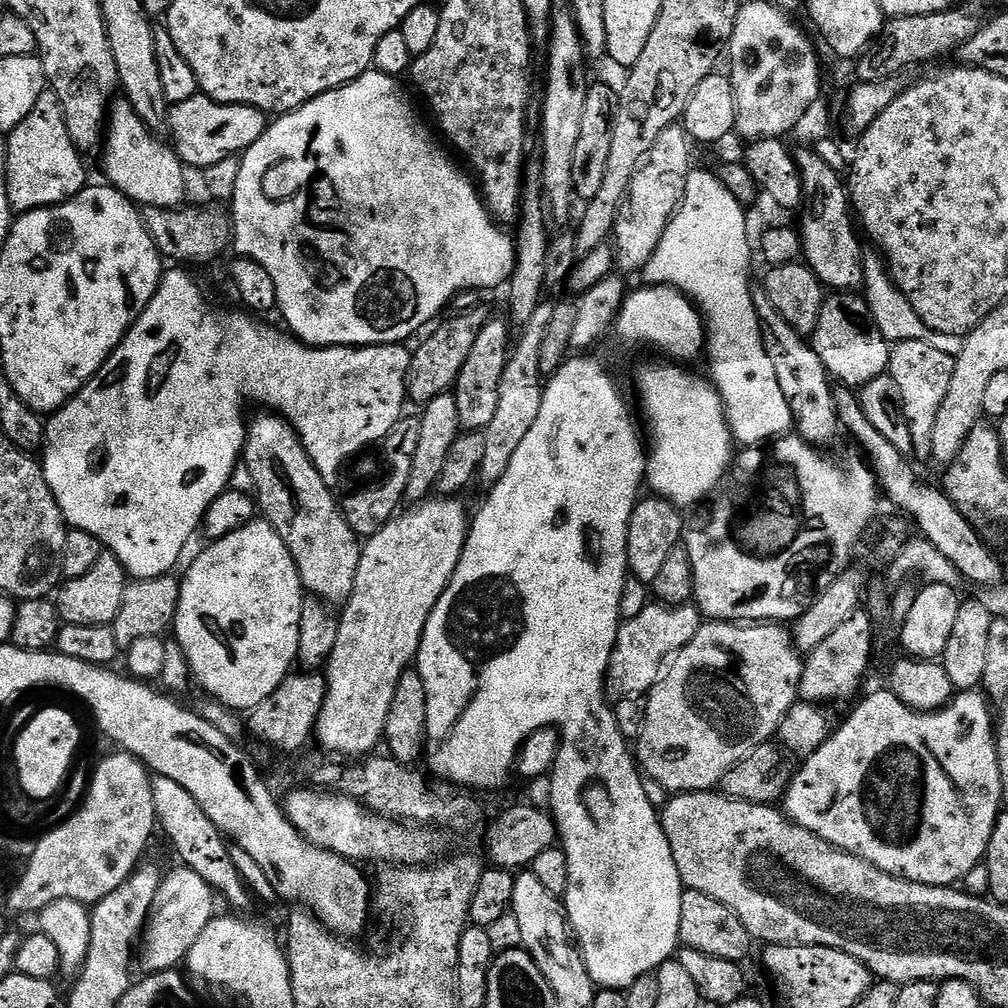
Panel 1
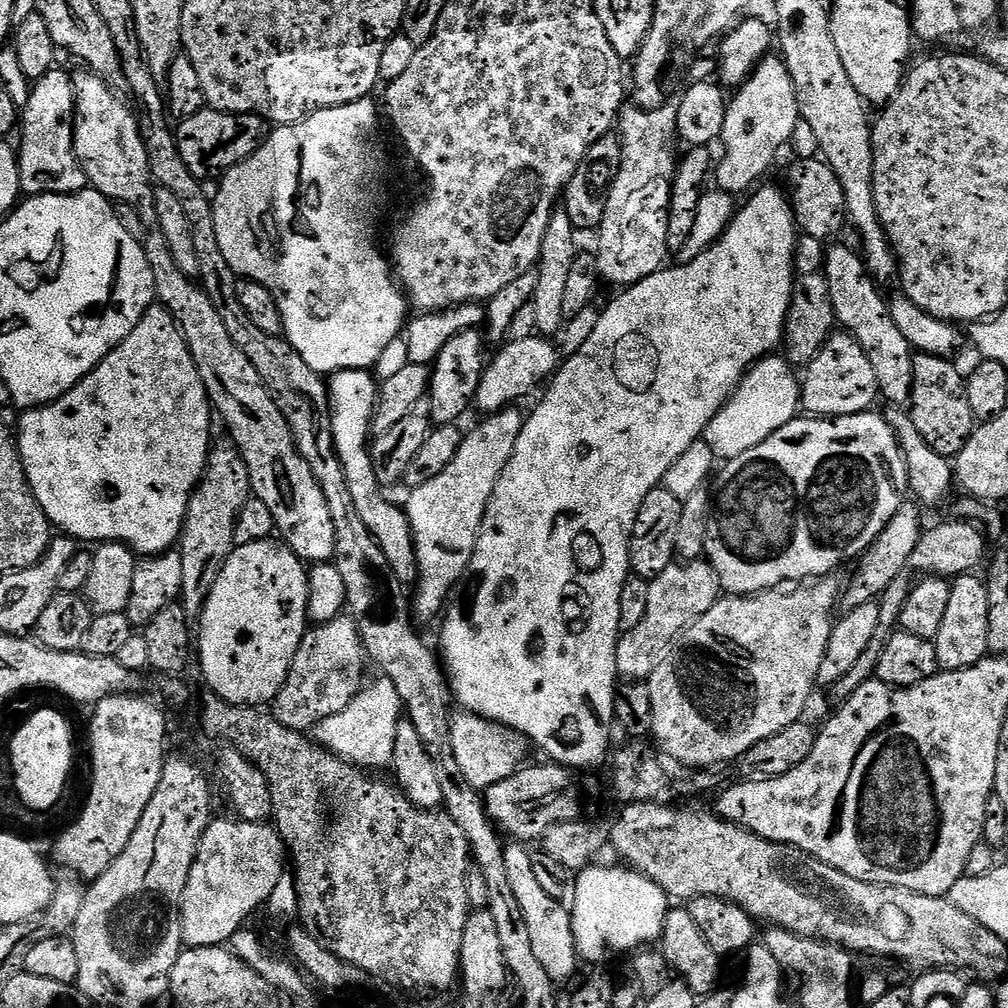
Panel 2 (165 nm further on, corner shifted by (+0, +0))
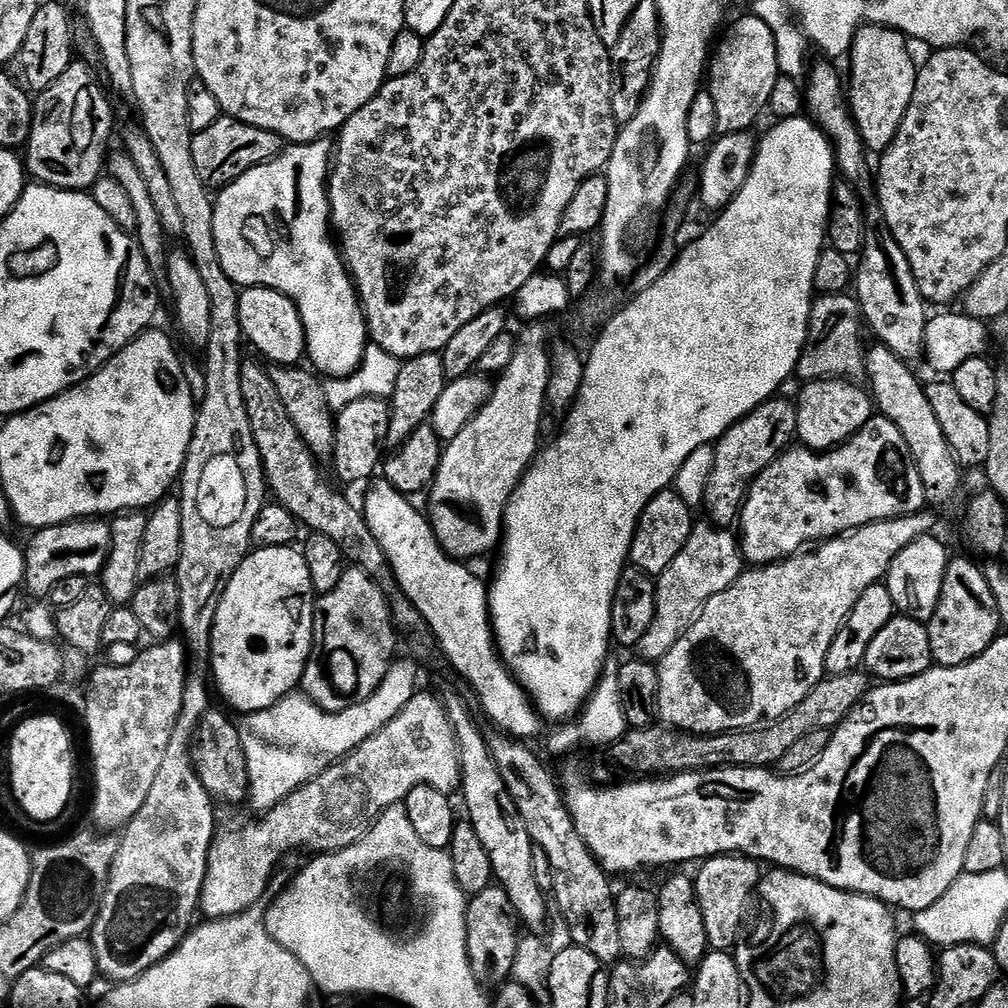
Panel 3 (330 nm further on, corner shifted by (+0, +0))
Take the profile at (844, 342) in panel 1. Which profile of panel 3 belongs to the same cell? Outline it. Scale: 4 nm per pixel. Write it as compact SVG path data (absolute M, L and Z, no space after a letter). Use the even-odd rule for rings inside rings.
M843 378L834 380L813 380L803 385L800 397L795 397L796 406L796 436L799 443L805 448L810 448L814 452L826 452L829 448L836 448L839 444L844 444L850 437L856 435L866 426L866 422L874 415L874 401L863 387L855 388L855 383Z

